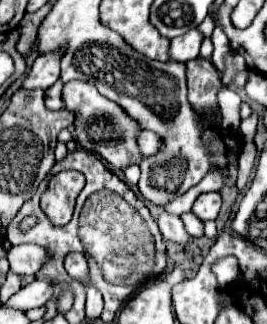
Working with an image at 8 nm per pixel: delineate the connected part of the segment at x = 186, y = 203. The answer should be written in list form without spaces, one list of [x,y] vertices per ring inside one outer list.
[[[196,184],[196,186],[192,186],[186,194],[176,196],[176,198],[170,200],[168,204],[164,204],[164,210],[180,216],[180,214],[184,214],[184,212],[188,212],[188,210],[192,208],[192,204],[194,204],[194,200],[198,198],[198,194],[200,194],[200,188],[198,188],[198,184]]]

